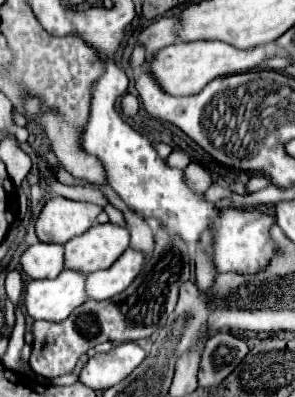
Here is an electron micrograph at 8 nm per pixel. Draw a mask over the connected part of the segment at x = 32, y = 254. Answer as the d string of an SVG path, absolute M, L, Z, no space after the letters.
M37 242L21 256L21 266L23 266L25 274L33 280L55 278L65 268L63 246Z

